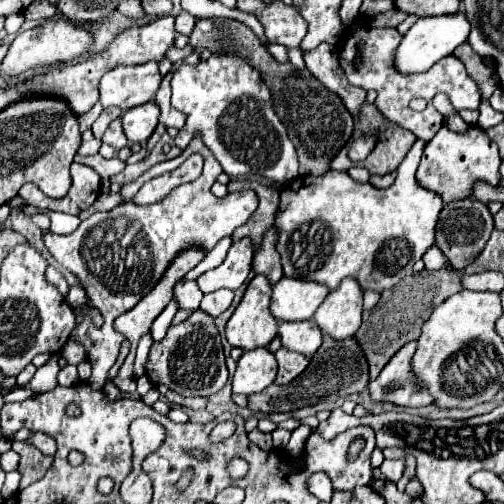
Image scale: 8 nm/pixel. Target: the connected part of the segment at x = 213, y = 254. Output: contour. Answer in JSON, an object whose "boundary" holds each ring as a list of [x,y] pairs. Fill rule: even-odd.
{"boundary":[[[231,236],[222,238],[213,250],[205,256],[205,260],[197,266],[197,268],[193,268],[185,278],[189,280],[189,278],[197,278],[199,274],[203,274],[203,272],[207,272],[207,270],[211,270],[211,268],[217,268],[223,260],[225,260],[226,255],[228,253],[229,248],[232,245]]]}

